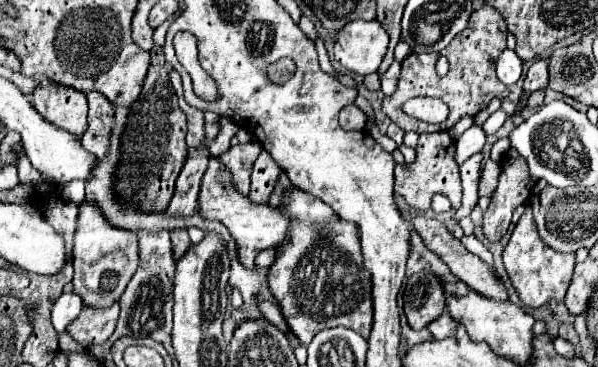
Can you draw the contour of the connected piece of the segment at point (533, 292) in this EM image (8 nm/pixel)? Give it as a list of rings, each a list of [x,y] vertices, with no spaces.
[[[526,200],[524,206],[526,210],[514,228],[508,246],[504,248],[504,266],[510,274],[510,280],[520,300],[530,308],[538,308],[552,298],[556,300],[564,298],[572,278],[572,270],[574,270],[574,254],[560,254],[560,252],[554,252],[550,246],[546,246],[542,238],[538,236],[530,202]]]

